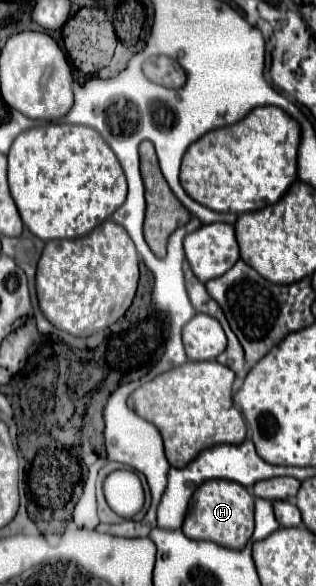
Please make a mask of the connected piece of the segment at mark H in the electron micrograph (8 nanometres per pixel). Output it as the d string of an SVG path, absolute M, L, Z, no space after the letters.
M211 479L197 487L191 511L185 517L183 533L191 539L205 539L227 549L243 549L253 535L253 501L255 497L235 481Z

